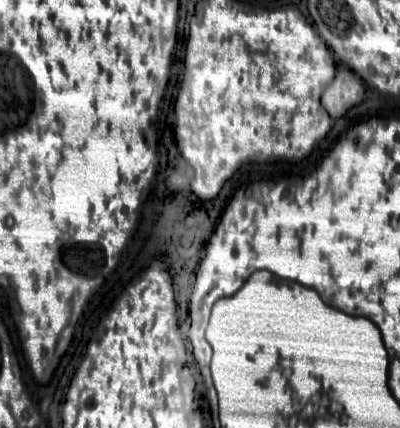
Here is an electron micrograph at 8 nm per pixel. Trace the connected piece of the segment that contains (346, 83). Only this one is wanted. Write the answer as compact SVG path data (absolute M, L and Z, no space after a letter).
M340 66L336 78L322 94L322 106L330 114L330 118L342 118L350 108L358 106L364 100L364 84L362 80L348 68Z

